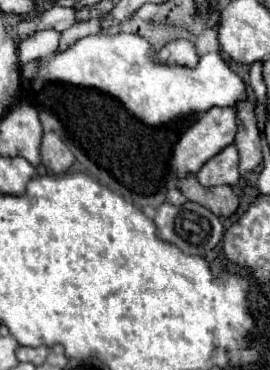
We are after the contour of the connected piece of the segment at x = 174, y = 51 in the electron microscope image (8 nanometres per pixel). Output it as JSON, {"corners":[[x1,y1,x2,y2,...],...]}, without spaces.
{"corners":[[190,40,168,42,162,50,156,52,156,56,164,64,182,64,182,66,188,66,188,68,194,68,196,60,198,60,196,48]]}

